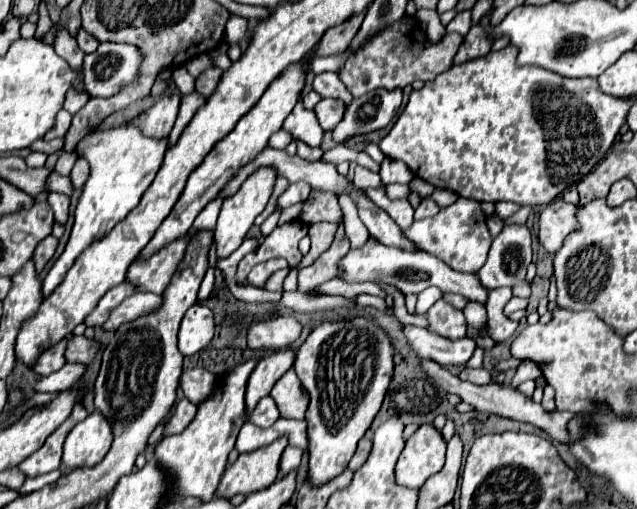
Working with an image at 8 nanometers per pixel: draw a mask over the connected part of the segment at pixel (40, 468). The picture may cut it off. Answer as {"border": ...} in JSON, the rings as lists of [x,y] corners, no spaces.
{"border":[[[76,405],[72,415],[46,439],[46,443],[34,455],[30,455],[24,463],[20,463],[18,469],[26,477],[38,477],[38,475],[44,475],[48,471],[58,469],[60,461],[62,461],[62,445],[64,445],[66,435],[74,429],[76,423],[86,419],[86,415],[88,415],[86,409],[82,405]]]}

